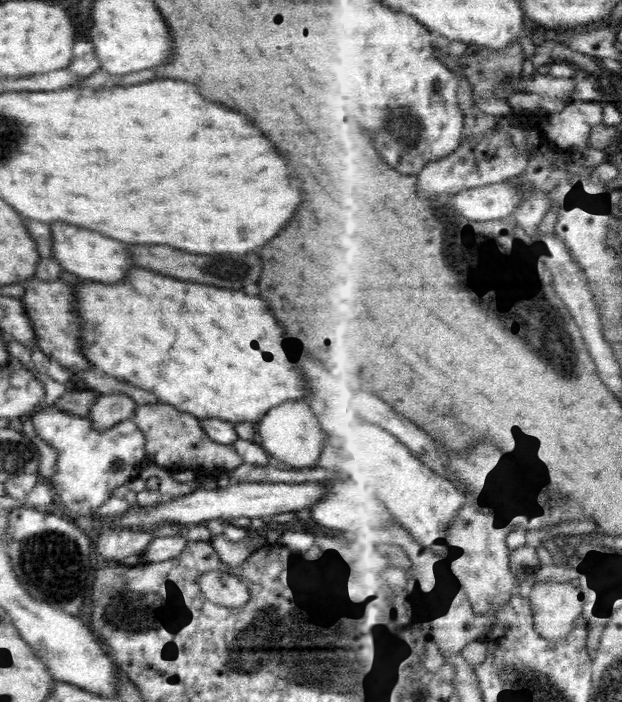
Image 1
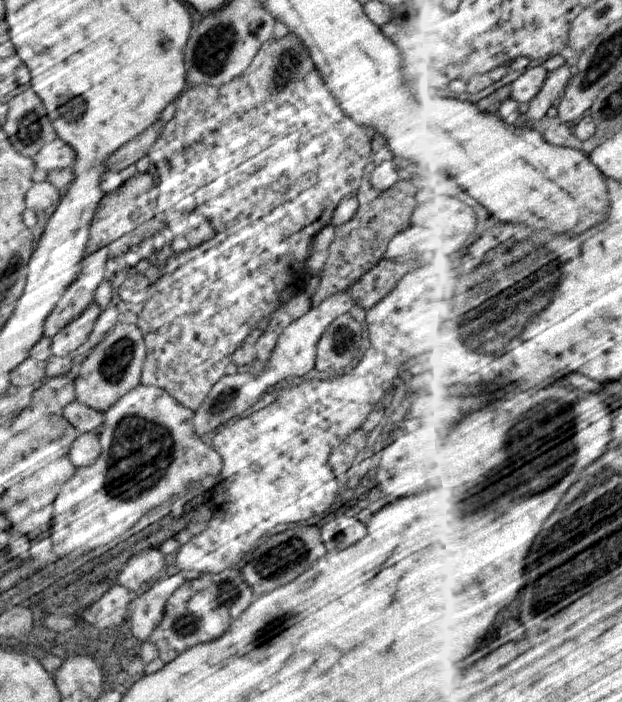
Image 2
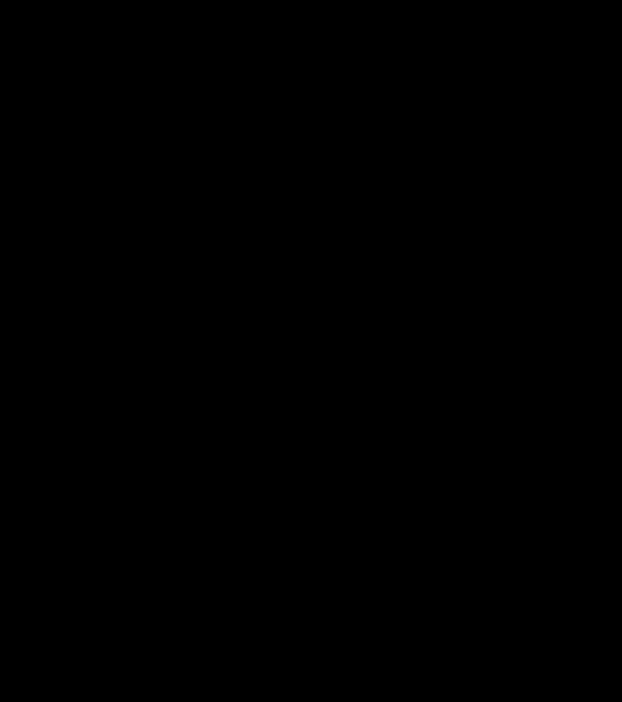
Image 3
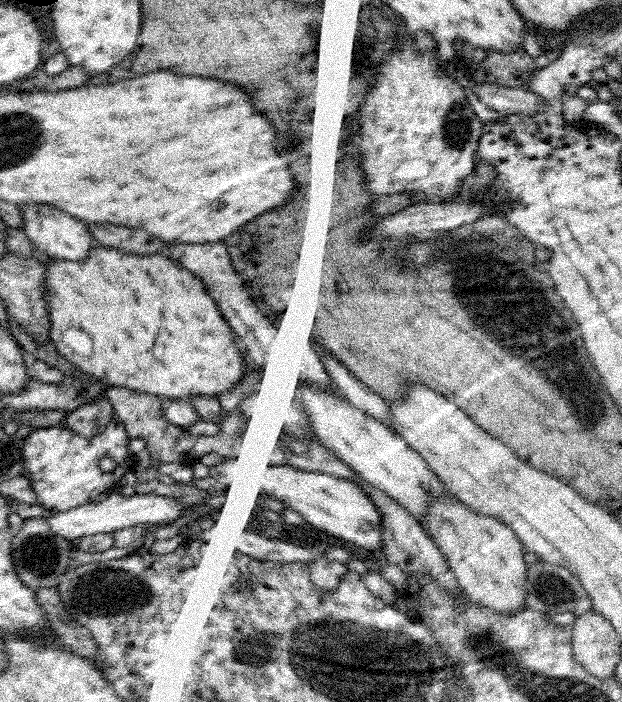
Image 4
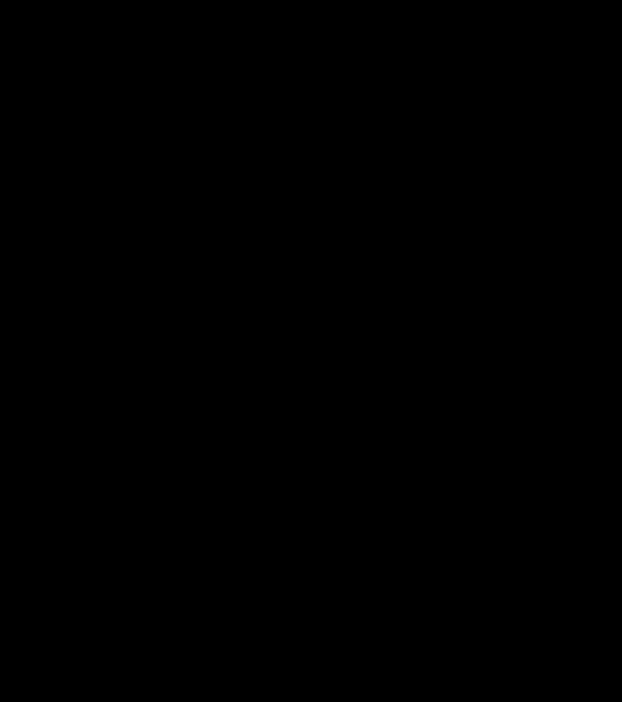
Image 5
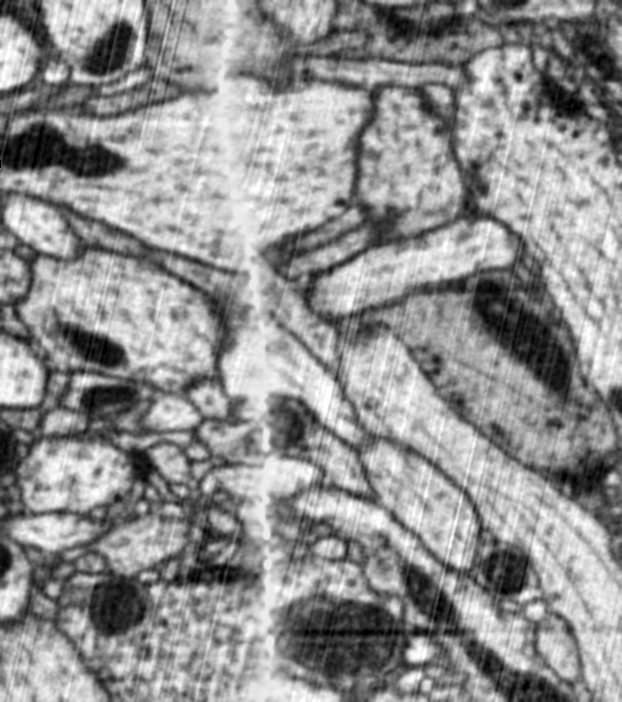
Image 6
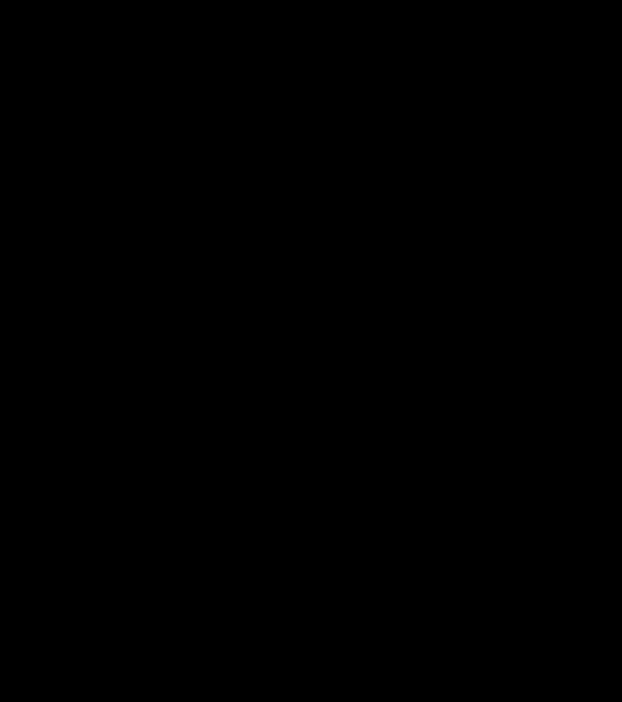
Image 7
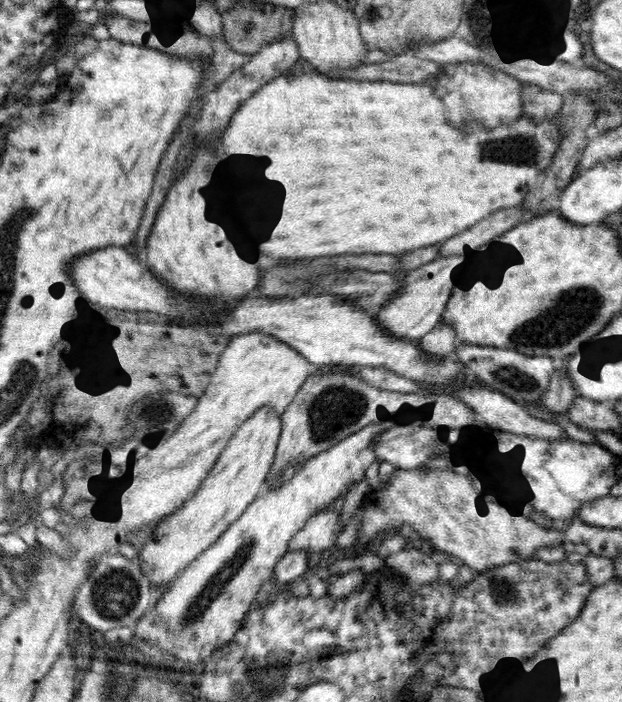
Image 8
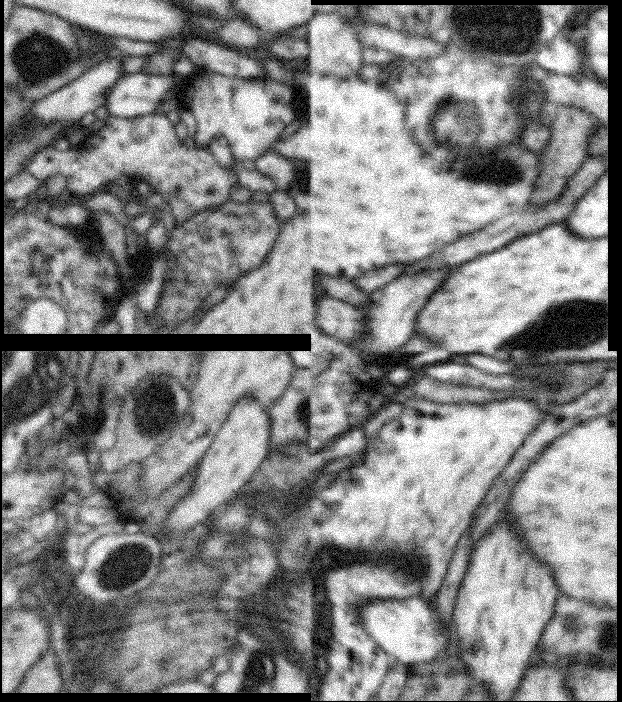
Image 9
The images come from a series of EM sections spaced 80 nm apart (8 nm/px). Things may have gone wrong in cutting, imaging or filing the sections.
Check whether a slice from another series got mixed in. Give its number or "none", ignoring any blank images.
2

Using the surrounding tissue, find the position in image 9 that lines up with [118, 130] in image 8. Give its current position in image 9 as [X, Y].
[431, 482]

